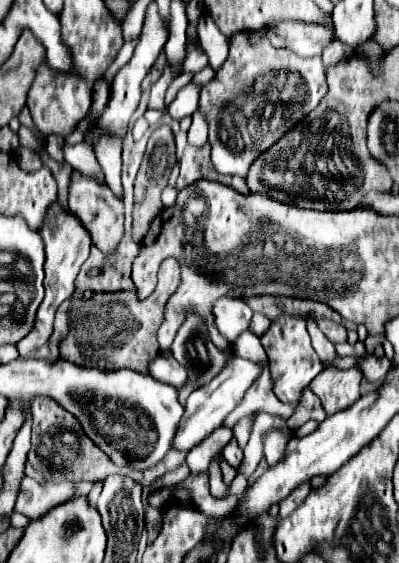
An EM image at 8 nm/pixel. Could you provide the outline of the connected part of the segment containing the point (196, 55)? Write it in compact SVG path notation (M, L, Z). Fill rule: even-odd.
M194 24L194 37L189 37L190 46L183 64L183 72L197 73L208 65L208 56L201 47L198 48L197 24Z

